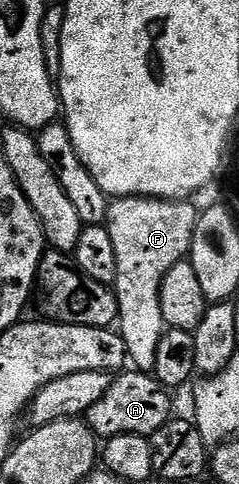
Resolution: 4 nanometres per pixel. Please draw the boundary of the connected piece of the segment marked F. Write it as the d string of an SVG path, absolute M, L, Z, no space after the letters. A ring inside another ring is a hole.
M119 197L107 208L105 224L117 252L117 277L113 284L119 298L117 330L127 346L130 366L154 372L157 345L165 330L161 313L161 285L173 265L184 262L193 241L200 212L191 201L168 201L146 197Z

